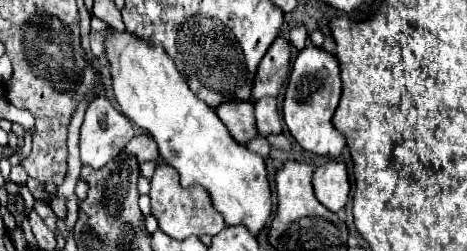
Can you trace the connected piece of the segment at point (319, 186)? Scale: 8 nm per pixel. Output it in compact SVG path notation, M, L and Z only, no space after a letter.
M328 161L314 171L314 193L318 201L330 209L330 211L340 211L350 193L350 181L348 181L348 169L342 161Z

